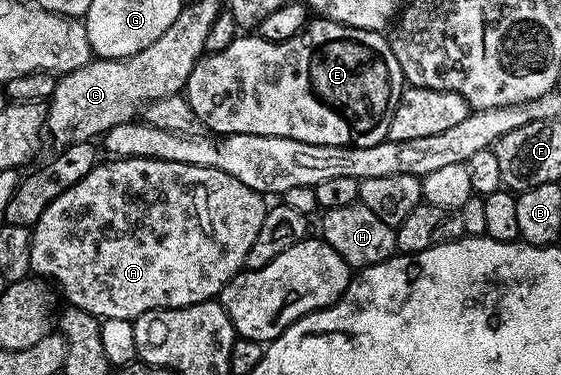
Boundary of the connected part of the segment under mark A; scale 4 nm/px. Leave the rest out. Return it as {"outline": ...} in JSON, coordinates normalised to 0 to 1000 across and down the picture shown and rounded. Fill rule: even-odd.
{"outline":[[[205,421],[184,429],[168,443],[143,491],[121,501],[71,576],[71,587],[57,605],[57,683],[53,685],[55,723],[77,747],[87,747],[119,797],[123,813],[143,821],[150,832],[168,840],[180,853],[185,848],[248,848],[260,827],[305,827],[328,821],[351,805],[373,805],[383,789],[394,787],[417,733],[437,712],[442,661],[456,640],[456,619],[463,619],[463,597],[471,597],[471,576],[478,557],[469,520],[449,501],[428,491],[414,469],[392,459],[385,448],[357,448],[342,437],[319,432],[294,432],[276,421]]]}

